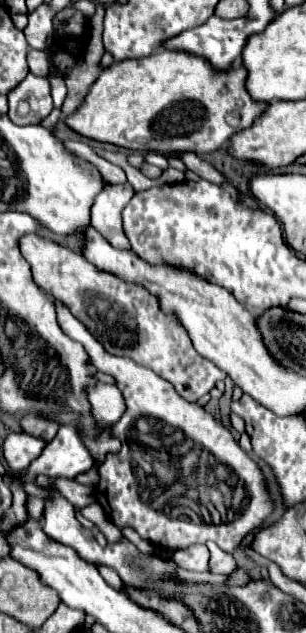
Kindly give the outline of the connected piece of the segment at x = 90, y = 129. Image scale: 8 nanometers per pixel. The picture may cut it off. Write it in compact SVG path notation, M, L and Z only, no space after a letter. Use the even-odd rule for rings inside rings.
M159 51L139 59L125 59L117 61L105 69L101 69L99 79L93 83L91 91L85 97L85 105L77 109L77 113L65 117L65 123L75 129L77 133L103 141L113 143L125 149L145 149L145 151L161 151L161 153L213 153L223 147L235 133L247 129L257 121L267 103L253 101L245 89L245 73L243 65L231 67L227 71L217 71L205 57L185 53L185 51ZM227 119L233 119L233 125Z

